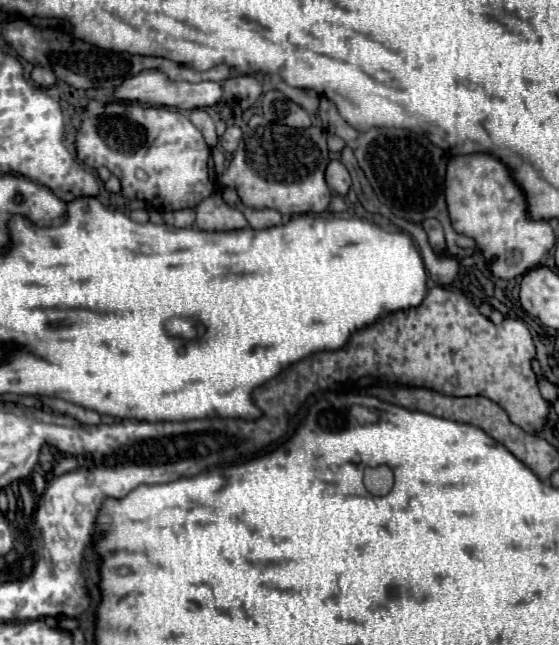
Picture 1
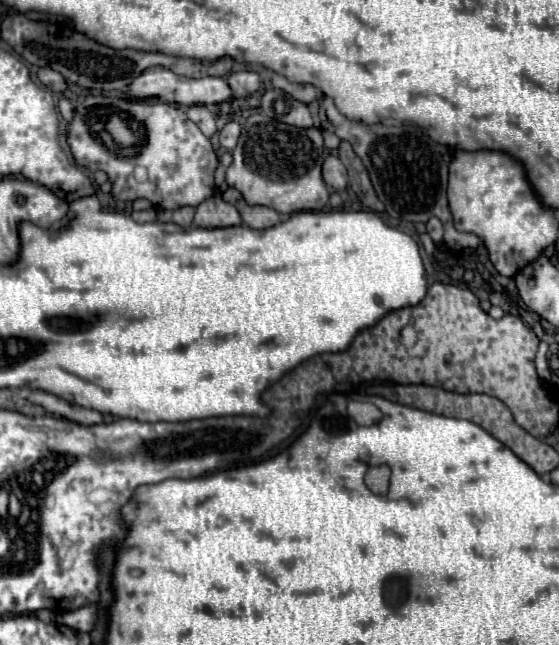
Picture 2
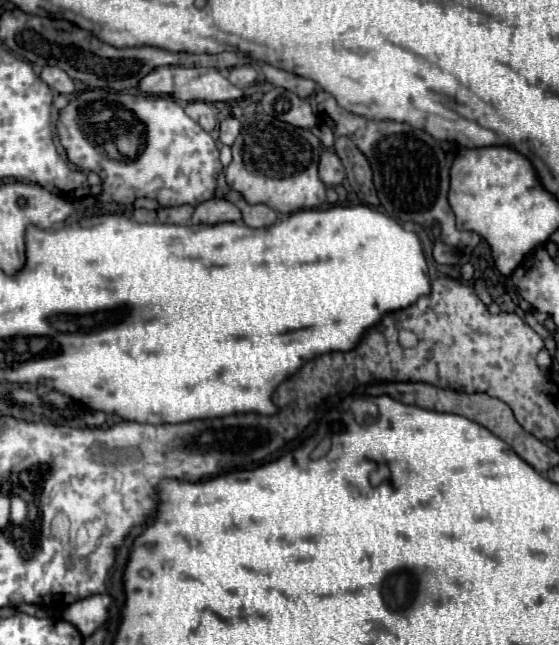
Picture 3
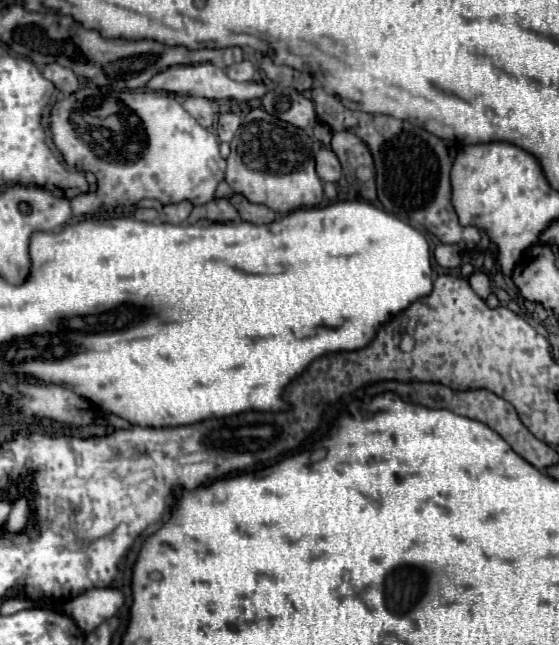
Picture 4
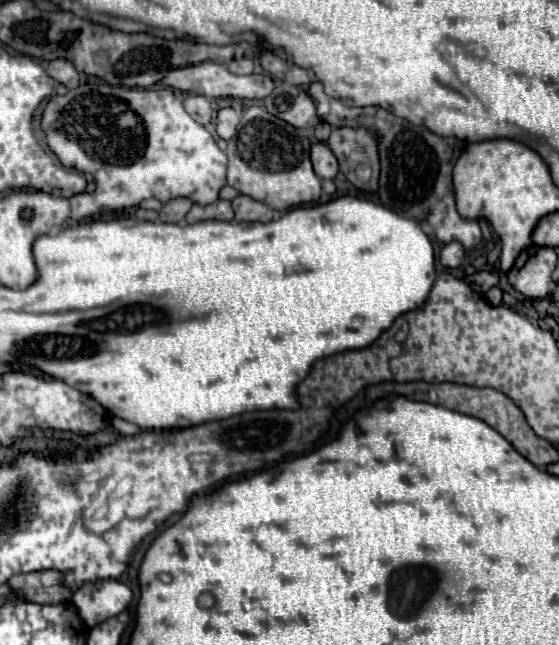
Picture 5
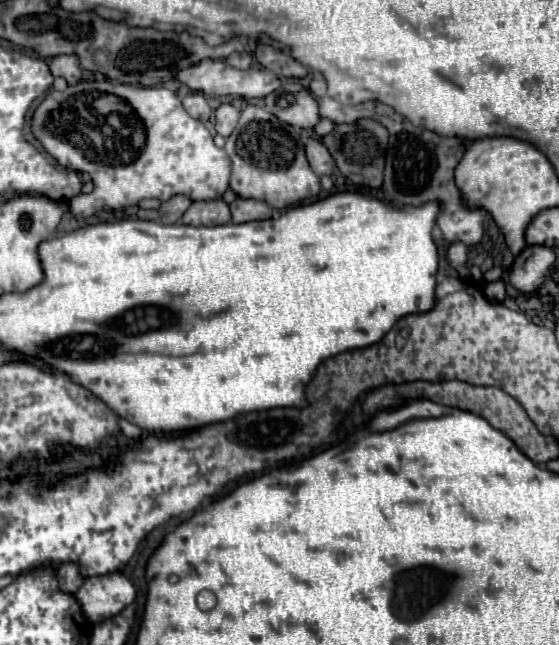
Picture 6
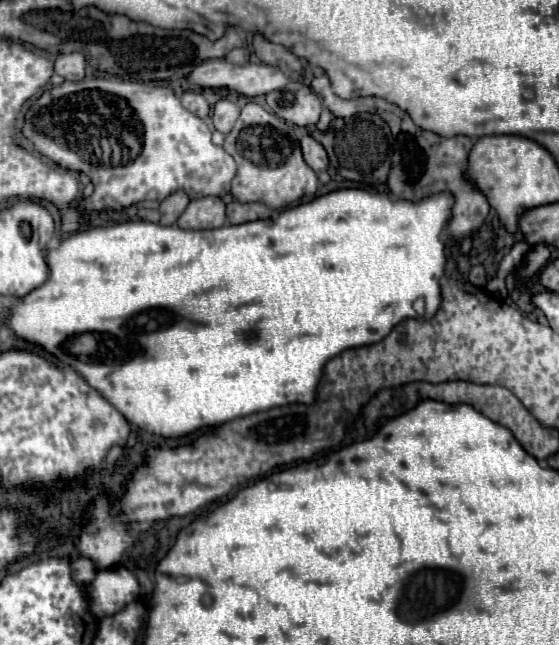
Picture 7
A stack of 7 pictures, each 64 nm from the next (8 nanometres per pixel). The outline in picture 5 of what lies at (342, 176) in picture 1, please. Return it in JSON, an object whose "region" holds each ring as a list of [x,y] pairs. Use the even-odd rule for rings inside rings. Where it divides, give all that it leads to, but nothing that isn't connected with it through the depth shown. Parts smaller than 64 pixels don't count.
{"region":[[[326,144],[312,146],[312,164],[316,176],[322,180],[334,180],[338,174],[338,160]]]}

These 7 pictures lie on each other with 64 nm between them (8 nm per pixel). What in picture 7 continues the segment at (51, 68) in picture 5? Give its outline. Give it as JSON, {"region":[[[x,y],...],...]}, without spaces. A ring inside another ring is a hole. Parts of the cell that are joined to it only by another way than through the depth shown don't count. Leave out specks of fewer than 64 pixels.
{"region":[[[78,52],[72,54],[60,54],[54,60],[54,72],[60,74],[62,78],[70,80],[70,82],[78,82],[84,78],[84,56],[80,56]]]}

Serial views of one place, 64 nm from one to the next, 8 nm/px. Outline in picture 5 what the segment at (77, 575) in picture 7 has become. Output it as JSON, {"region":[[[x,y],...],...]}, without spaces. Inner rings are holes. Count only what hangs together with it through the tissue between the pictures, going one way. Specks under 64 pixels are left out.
{"region":[[[32,572],[14,576],[8,586],[16,596],[36,604],[66,604],[72,598],[72,592],[60,584],[58,572]]]}

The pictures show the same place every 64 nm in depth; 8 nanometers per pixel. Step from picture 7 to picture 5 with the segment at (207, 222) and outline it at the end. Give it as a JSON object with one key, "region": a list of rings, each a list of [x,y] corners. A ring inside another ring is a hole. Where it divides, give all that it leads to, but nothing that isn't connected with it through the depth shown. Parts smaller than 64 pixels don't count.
{"region":[[[216,200],[208,206],[200,206],[194,204],[192,210],[186,216],[188,224],[196,224],[200,220],[232,220],[234,218],[234,210],[232,204],[228,200]]]}

